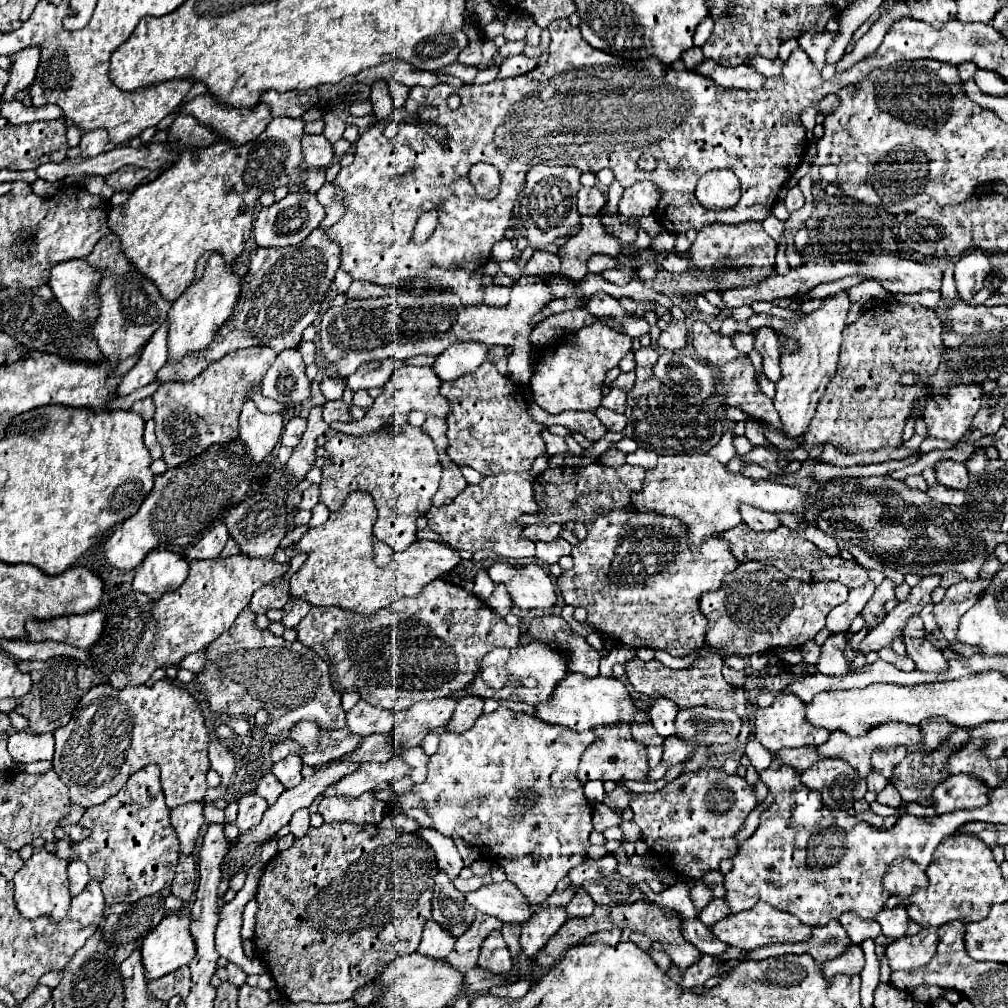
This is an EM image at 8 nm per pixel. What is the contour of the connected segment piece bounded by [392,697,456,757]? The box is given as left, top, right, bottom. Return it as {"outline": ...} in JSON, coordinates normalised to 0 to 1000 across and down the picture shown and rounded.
{"outline":[[[431,693],[431,695],[415,695],[403,705],[393,707],[393,717],[389,723],[389,741],[391,749],[397,751],[401,745],[409,741],[417,741],[419,733],[427,723],[438,721],[444,717],[450,705],[448,693]]]}

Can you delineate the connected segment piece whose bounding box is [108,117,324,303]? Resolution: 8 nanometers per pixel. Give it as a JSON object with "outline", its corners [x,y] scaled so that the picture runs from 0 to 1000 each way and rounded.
{"outline":[[[276,116],[258,138],[246,144],[234,146],[220,138],[208,148],[198,148],[196,158],[183,150],[171,168],[139,184],[123,203],[109,207],[107,223],[115,227],[121,251],[157,285],[165,299],[175,299],[190,283],[194,259],[204,249],[222,253],[224,261],[238,255],[250,227],[252,201],[262,189],[302,180],[308,191],[315,191],[321,184],[321,168],[304,172],[298,168],[300,126],[300,116]]]}

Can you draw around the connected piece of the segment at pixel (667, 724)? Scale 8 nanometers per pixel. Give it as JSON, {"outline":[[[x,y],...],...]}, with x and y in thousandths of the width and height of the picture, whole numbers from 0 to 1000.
{"outline":[[[655,691],[649,697],[649,701],[645,705],[645,713],[647,713],[647,719],[653,725],[653,729],[657,729],[659,733],[665,729],[671,729],[671,721],[669,721],[671,709],[673,709],[673,701],[669,699],[667,693]]]}

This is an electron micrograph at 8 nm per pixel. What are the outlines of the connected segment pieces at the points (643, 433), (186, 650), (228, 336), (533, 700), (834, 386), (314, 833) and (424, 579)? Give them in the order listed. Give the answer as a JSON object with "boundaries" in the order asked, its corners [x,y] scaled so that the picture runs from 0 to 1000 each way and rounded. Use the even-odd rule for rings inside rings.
{"boundaries":[[[[637,344],[629,352],[631,352],[631,379],[627,388],[623,390],[623,400],[619,408],[623,420],[617,428],[617,434],[629,436],[635,443],[649,447],[651,451],[702,449],[708,441],[712,441],[720,418],[718,394],[710,392],[706,396],[690,396],[685,392],[673,392],[665,384],[657,382],[655,376],[648,371],[647,364],[653,358],[651,346]]],[[[244,551],[190,557],[185,578],[177,586],[165,588],[156,596],[137,587],[129,594],[133,586],[131,582],[127,582],[127,570],[105,563],[101,570],[101,606],[105,610],[105,622],[99,634],[87,644],[87,662],[101,668],[105,678],[115,684],[121,684],[123,680],[141,680],[157,662],[169,658],[175,660],[181,652],[204,644],[214,632],[224,628],[234,616],[234,612],[240,608],[240,604],[248,598],[252,586],[256,586],[270,574],[280,572],[286,563],[286,559],[274,559],[268,553],[246,555]],[[132,604],[136,604],[136,608]],[[119,616],[127,616],[128,622],[119,622]],[[147,632],[151,636],[147,636]]],[[[319,227],[310,229],[310,233],[290,245],[252,245],[248,249],[246,271],[240,277],[238,293],[230,313],[226,320],[218,324],[206,348],[198,348],[198,352],[187,352],[187,356],[183,356],[183,360],[175,360],[175,364],[165,360],[157,368],[155,378],[190,378],[208,360],[218,358],[228,348],[240,344],[264,342],[274,350],[296,344],[300,338],[300,328],[310,322],[319,309],[323,291],[337,263],[337,253],[337,245],[333,245],[333,241],[329,241]]],[[[524,638],[518,642],[510,642],[510,644],[488,644],[480,654],[478,654],[478,664],[480,662],[488,662],[488,668],[492,668],[492,678],[484,680],[478,670],[474,668],[472,674],[460,682],[458,686],[448,688],[448,693],[458,693],[458,691],[476,691],[476,693],[506,693],[506,695],[518,695],[524,699],[538,697],[540,693],[544,693],[544,689],[548,689],[548,682],[552,682],[552,678],[556,678],[556,674],[560,674],[560,670],[563,670],[562,664],[562,652],[556,650],[554,646],[550,646],[546,640],[542,638]]],[[[871,299],[869,307],[855,309],[853,316],[837,326],[831,370],[821,380],[821,386],[812,398],[808,416],[802,428],[798,430],[800,439],[796,443],[804,447],[812,439],[815,441],[825,439],[829,445],[843,445],[845,449],[875,445],[875,443],[893,443],[897,420],[903,410],[905,398],[909,398],[913,392],[923,388],[923,382],[919,382],[919,378],[931,366],[931,354],[933,354],[933,320],[925,307],[913,303],[905,305],[895,301]],[[897,370],[907,370],[911,374],[911,380],[907,384],[893,382],[891,376]]],[[[321,816],[315,822],[308,822],[304,830],[294,832],[292,838],[286,844],[278,844],[264,860],[262,868],[258,872],[254,894],[258,896],[258,902],[254,906],[254,924],[252,924],[252,939],[254,949],[266,959],[266,965],[274,973],[274,979],[278,987],[282,987],[290,995],[308,993],[308,995],[333,995],[333,993],[345,993],[349,987],[363,975],[369,973],[369,967],[389,951],[397,947],[407,947],[415,941],[419,922],[425,912],[429,912],[429,884],[431,884],[431,868],[435,866],[433,848],[427,842],[421,832],[417,832],[411,826],[395,826],[393,822],[377,822],[375,818],[353,818],[353,816]]],[[[349,489],[341,503],[337,507],[327,509],[325,517],[317,523],[306,525],[300,535],[292,541],[296,549],[304,549],[306,555],[302,557],[300,564],[288,572],[288,592],[292,594],[304,594],[308,600],[335,600],[339,604],[359,608],[359,610],[369,610],[391,596],[397,596],[399,592],[409,592],[415,590],[423,578],[431,576],[438,568],[446,568],[458,555],[454,553],[452,546],[437,541],[428,536],[413,536],[407,543],[397,549],[391,549],[391,555],[383,563],[375,563],[371,559],[371,539],[369,539],[369,521],[373,515],[373,503],[371,497],[367,495],[365,489]]]]}

